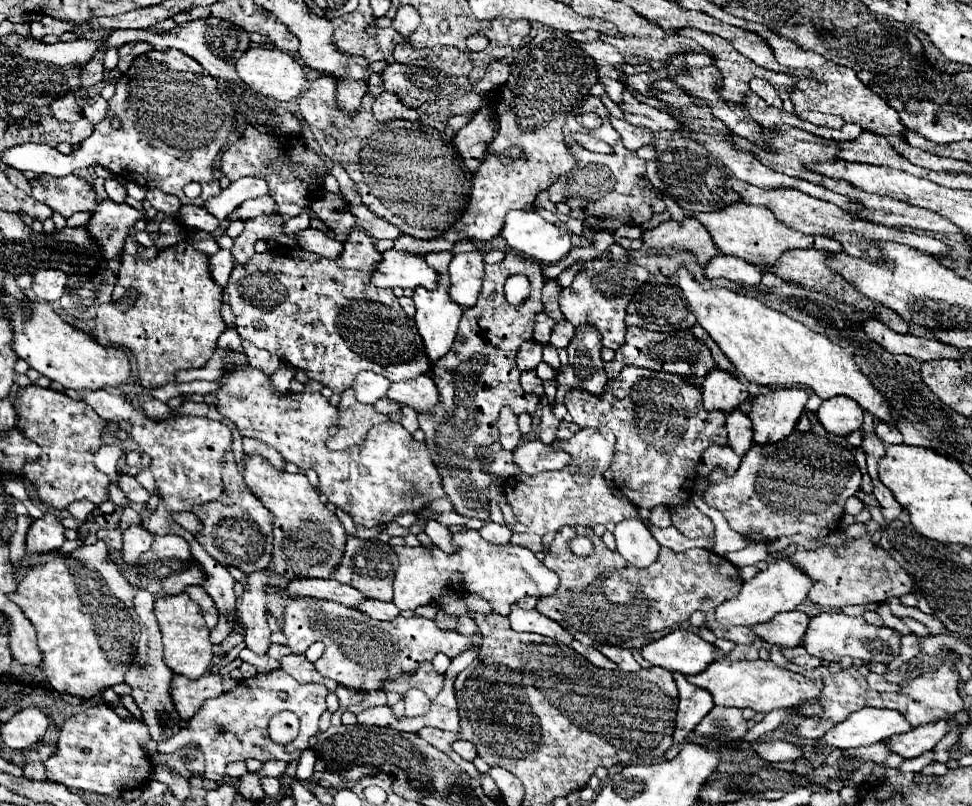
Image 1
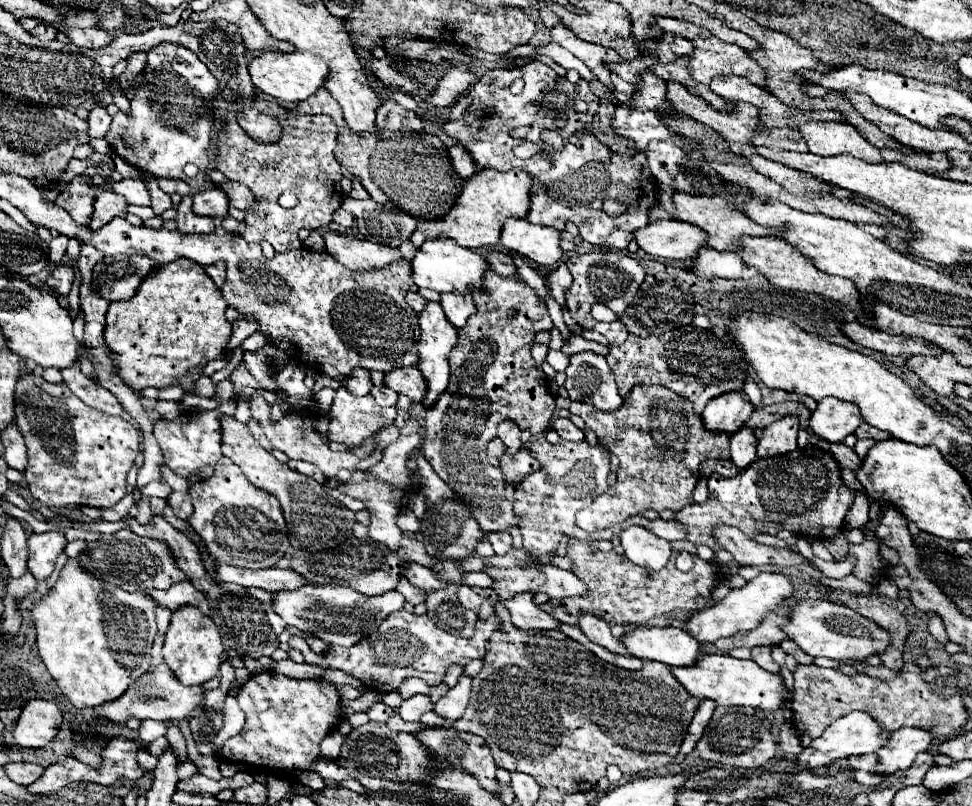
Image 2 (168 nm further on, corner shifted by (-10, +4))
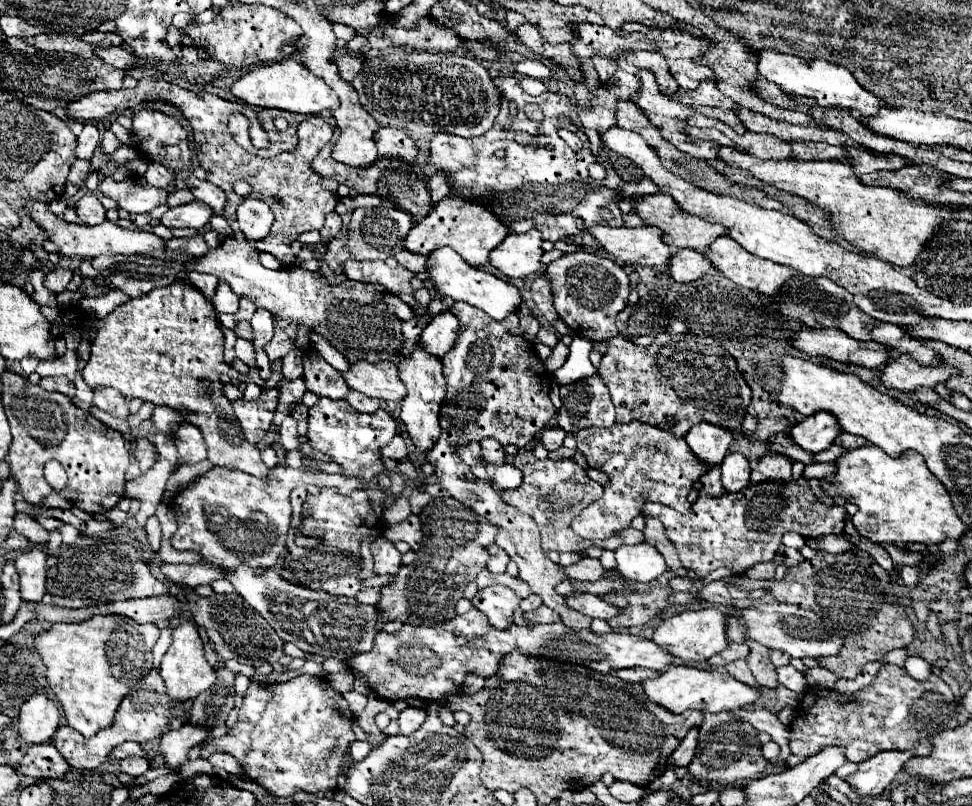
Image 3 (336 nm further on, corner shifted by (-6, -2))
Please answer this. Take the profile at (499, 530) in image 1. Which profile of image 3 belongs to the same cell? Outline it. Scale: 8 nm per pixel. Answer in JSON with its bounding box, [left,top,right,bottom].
[486,544,510,574]

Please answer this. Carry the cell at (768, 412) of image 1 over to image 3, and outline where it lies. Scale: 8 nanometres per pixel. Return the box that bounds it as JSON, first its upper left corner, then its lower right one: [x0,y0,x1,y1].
[752,454,792,484]

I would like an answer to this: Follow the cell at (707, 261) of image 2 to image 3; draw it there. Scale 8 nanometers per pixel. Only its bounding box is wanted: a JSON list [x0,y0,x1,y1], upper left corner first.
[668,248,712,284]

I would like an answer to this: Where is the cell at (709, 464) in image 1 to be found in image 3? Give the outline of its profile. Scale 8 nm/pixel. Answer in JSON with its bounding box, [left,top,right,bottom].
[694,466,724,498]

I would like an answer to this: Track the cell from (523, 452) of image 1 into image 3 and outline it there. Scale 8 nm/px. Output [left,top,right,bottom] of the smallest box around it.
[486,464,522,490]

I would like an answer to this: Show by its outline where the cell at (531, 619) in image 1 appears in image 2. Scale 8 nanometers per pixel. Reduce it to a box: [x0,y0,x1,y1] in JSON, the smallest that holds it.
[506,592,562,630]

